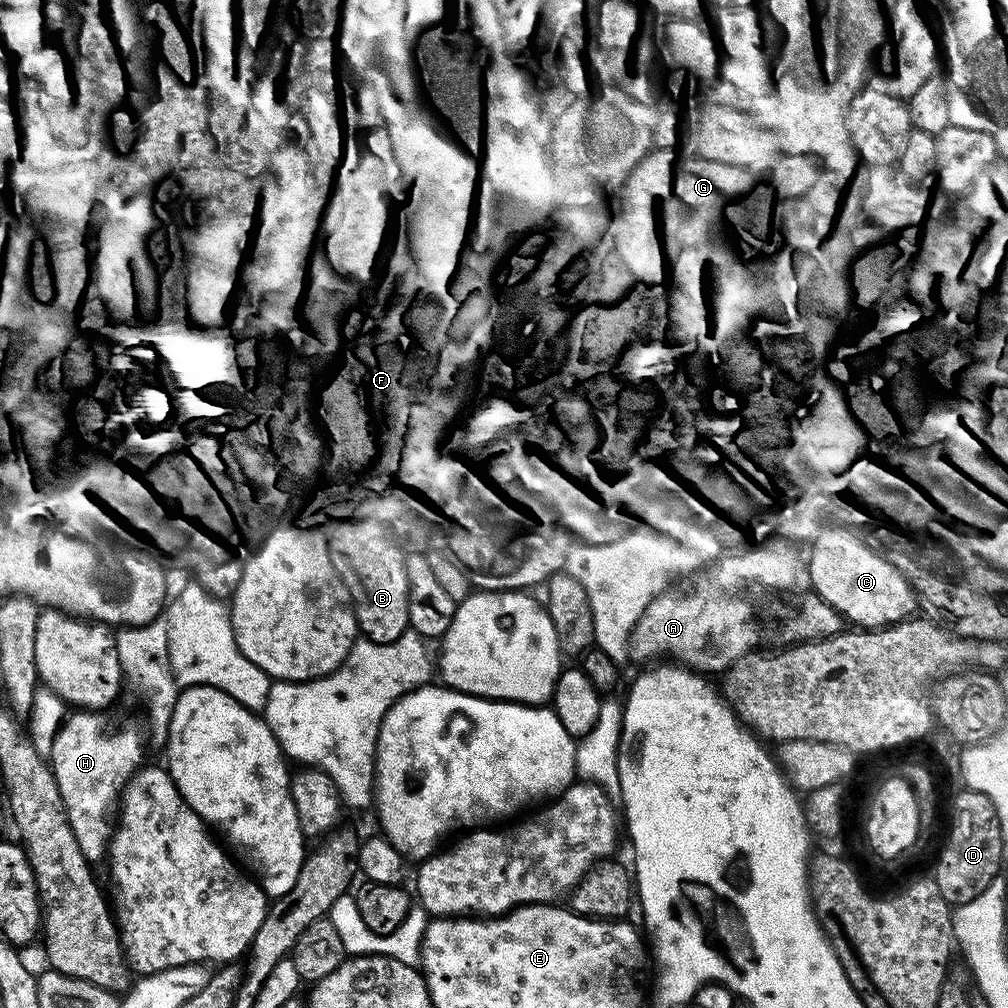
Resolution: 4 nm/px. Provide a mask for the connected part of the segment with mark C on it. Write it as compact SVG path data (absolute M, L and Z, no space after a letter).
M848 526L839 527L828 537L823 537L825 540L820 555L810 564L810 582L816 586L817 595L823 597L849 625L864 630L899 624L911 617L912 607L915 609L918 601L903 571L899 567L896 569L883 551L875 552L871 548L873 545L859 531Z

